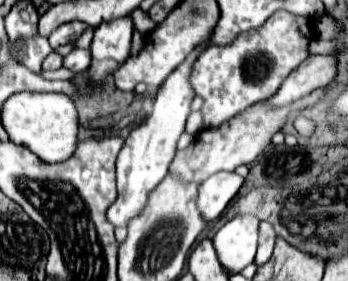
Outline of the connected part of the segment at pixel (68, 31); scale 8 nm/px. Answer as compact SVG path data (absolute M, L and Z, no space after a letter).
M70 21L70 23L60 25L58 29L54 29L54 33L50 33L50 47L58 49L60 45L66 45L66 43L78 39L86 27L88 25L82 21Z

